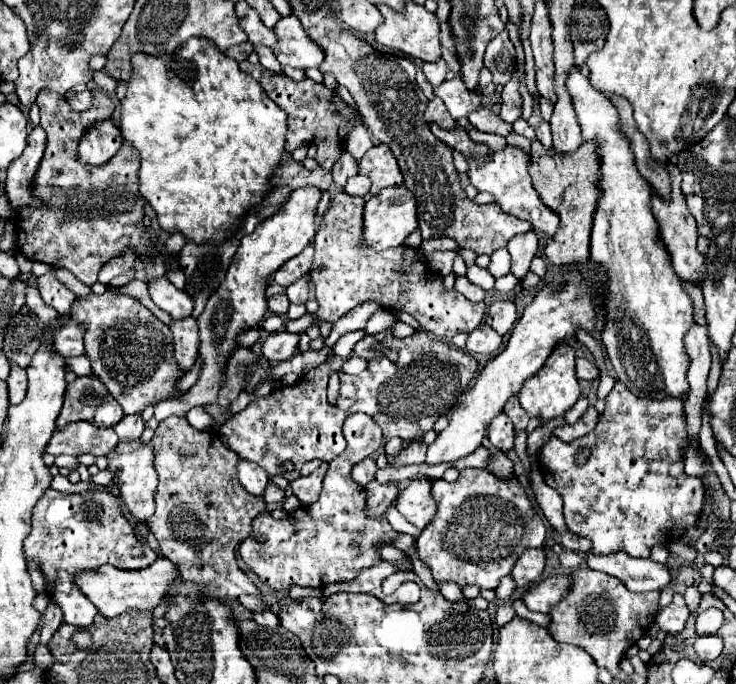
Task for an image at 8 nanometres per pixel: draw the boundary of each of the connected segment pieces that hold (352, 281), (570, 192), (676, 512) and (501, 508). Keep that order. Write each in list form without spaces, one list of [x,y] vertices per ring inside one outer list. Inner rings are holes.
[[[341,191],[331,199],[329,209],[323,215],[319,231],[313,239],[315,259],[311,281],[315,283],[315,297],[319,303],[319,309],[311,313],[313,325],[319,327],[321,323],[333,323],[357,305],[375,301],[387,311],[405,311],[413,315],[421,323],[423,331],[439,339],[451,341],[457,333],[471,333],[477,329],[485,319],[485,305],[465,299],[455,289],[445,289],[443,277],[439,273],[429,279],[431,269],[427,267],[425,255],[421,261],[419,251],[407,245],[399,245],[397,249],[387,249],[381,253],[361,251],[363,205],[365,201],[361,197]]]
[[[539,141],[531,145],[529,175],[541,201],[559,215],[559,229],[545,245],[545,257],[553,265],[583,265],[589,261],[589,235],[593,223],[593,211],[599,199],[599,157],[593,141],[583,143],[575,153],[559,155],[553,149],[545,149]]]
[[[621,381],[615,383],[613,391],[605,399],[605,411],[599,417],[593,433],[565,443],[557,437],[551,437],[539,451],[539,469],[561,499],[563,499],[563,517],[571,533],[591,539],[591,553],[617,553],[623,551],[631,557],[649,557],[649,551],[655,543],[673,543],[679,539],[687,527],[699,521],[703,505],[703,481],[697,477],[687,477],[683,473],[685,457],[685,415],[683,401],[649,401],[635,397]],[[577,449],[591,449],[591,457],[585,465],[575,465]]]
[[[463,469],[455,483],[447,483],[443,479],[433,481],[431,493],[437,501],[437,515],[415,541],[415,549],[419,559],[433,571],[435,581],[455,581],[461,587],[477,585],[483,589],[495,589],[499,579],[511,573],[515,561],[525,549],[541,547],[545,541],[547,529],[517,479],[499,481],[485,469]]]

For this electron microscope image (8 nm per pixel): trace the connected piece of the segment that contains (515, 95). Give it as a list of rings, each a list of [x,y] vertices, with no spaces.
[[[515,67],[515,73],[513,77],[507,81],[507,85],[503,87],[503,93],[501,93],[501,113],[499,117],[513,125],[513,121],[517,121],[521,117],[521,105],[523,105],[523,99],[521,99],[521,93],[519,93],[519,69]]]

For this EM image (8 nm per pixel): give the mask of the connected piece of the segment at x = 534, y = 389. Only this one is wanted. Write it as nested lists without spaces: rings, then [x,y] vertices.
[[[557,345],[557,349],[553,349],[553,357],[549,357],[549,361],[545,361],[545,365],[541,367],[541,371],[533,377],[529,377],[529,381],[525,381],[525,385],[521,387],[519,403],[521,407],[529,413],[529,417],[541,417],[543,421],[555,419],[555,417],[563,417],[565,411],[579,399],[581,389],[575,377],[575,349],[571,345]]]

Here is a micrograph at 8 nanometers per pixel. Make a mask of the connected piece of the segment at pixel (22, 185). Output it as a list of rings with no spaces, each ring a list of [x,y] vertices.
[[[35,127],[31,135],[27,137],[27,147],[23,155],[13,161],[7,169],[7,179],[5,179],[5,189],[7,197],[13,203],[13,209],[19,211],[23,205],[33,205],[35,197],[31,193],[31,179],[39,167],[39,161],[45,151],[45,131],[41,127]]]

